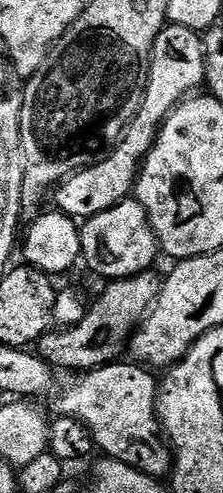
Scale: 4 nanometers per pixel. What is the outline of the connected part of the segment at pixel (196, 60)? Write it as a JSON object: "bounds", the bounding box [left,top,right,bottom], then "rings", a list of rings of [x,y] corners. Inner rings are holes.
{"bounds":[54,25,207,221],"rings":[[[170,25],[164,27],[153,45],[151,68],[147,74],[147,88],[143,100],[133,121],[129,121],[129,125],[123,131],[119,144],[92,167],[86,167],[83,171],[70,175],[54,188],[54,206],[65,212],[70,219],[86,221],[97,213],[105,213],[105,209],[113,209],[113,205],[128,198],[135,190],[139,168],[151,152],[163,122],[174,107],[178,107],[184,99],[204,86],[206,78],[207,70],[200,32]]]}

